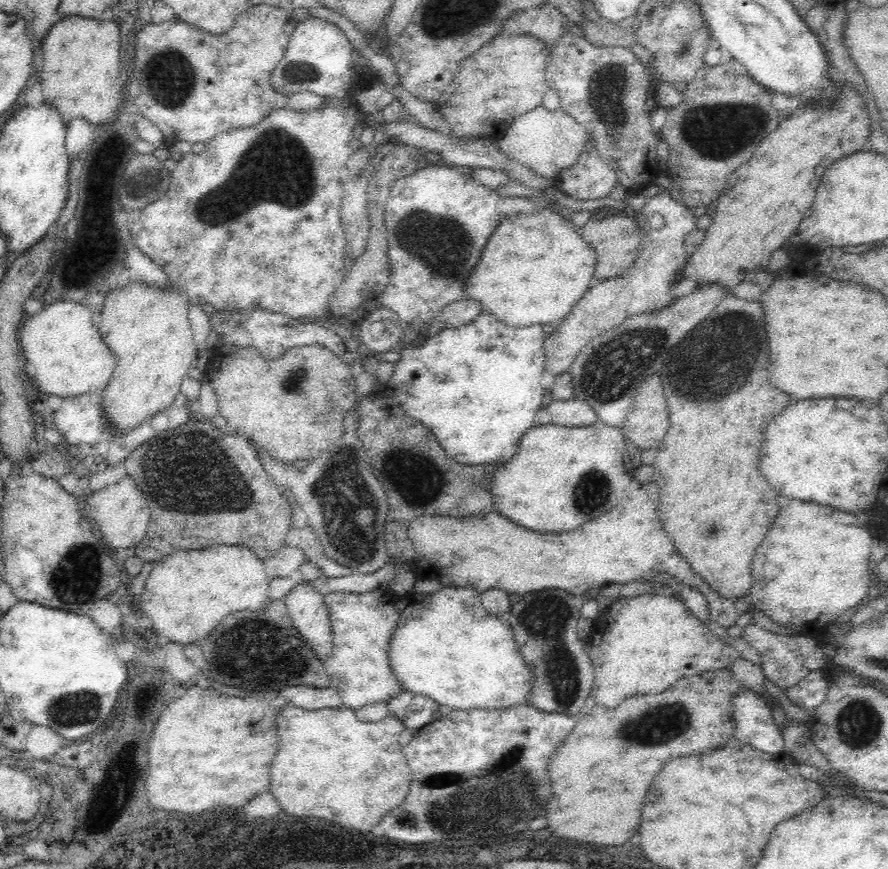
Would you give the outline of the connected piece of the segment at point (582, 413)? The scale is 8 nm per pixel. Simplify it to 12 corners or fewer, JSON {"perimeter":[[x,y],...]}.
{"perimeter":[[579,399],[553,400],[545,407],[550,422],[585,427],[597,421]]}

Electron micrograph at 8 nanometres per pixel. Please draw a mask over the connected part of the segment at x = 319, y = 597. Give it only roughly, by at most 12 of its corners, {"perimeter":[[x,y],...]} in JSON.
{"perimeter":[[302,578],[283,599],[325,662],[333,636],[323,594]]}

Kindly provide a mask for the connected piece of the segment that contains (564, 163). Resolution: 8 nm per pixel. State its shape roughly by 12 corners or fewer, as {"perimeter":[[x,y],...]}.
{"perimeter":[[552,89],[499,151],[556,180],[589,140]]}

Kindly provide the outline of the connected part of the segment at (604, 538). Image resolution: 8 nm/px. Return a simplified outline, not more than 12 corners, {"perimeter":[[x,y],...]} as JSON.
{"perimeter":[[633,480],[598,520],[562,534],[494,510],[419,516],[421,579],[582,594],[668,575],[724,627],[740,614],[692,570]]}

